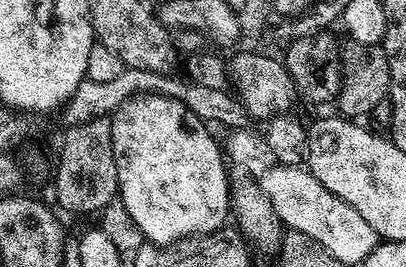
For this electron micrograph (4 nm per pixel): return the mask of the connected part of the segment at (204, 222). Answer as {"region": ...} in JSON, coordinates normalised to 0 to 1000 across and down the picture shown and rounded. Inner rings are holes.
{"region":[[[355,345],[318,363],[291,397],[273,427],[271,468],[283,622],[291,625],[293,734],[313,790],[323,790],[323,820],[333,820],[350,891],[367,899],[369,888],[387,925],[404,925],[490,873],[527,869],[557,839],[569,798],[569,670],[554,655],[559,603],[539,528],[515,502],[517,472],[488,423],[473,423],[441,371]]]}

